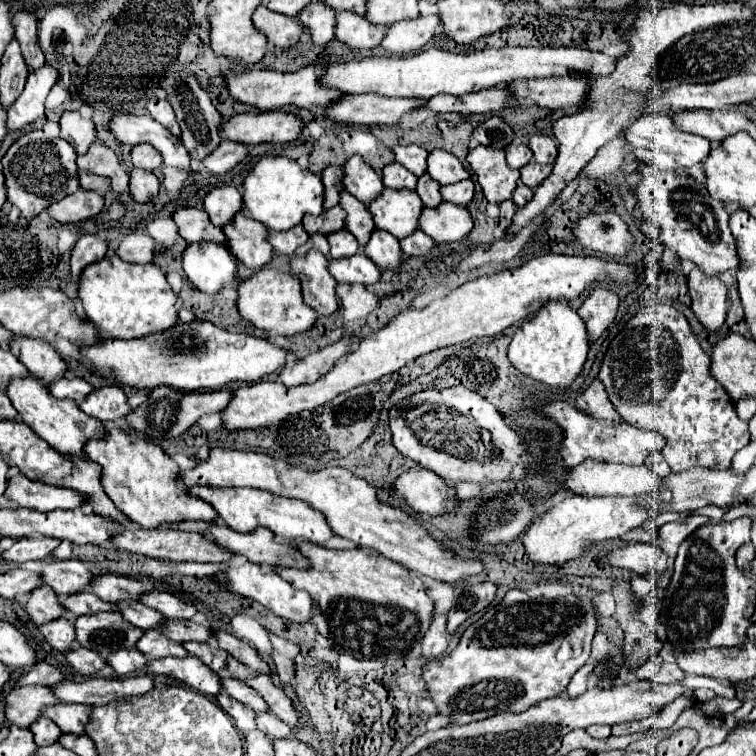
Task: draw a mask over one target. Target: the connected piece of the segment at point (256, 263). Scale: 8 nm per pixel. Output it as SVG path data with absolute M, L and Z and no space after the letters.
M238 213L232 223L222 227L230 253L248 269L262 269L272 257L272 245L266 241L268 229L264 223Z

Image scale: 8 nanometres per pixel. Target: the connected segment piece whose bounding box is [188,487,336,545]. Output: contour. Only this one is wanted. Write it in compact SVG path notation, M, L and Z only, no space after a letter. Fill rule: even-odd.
M190 487L188 493L210 503L218 511L218 515L226 521L226 525L240 533L248 533L258 527L266 527L274 533L278 543L308 539L308 541L320 543L320 545L324 545L326 541L330 541L330 537L336 535L328 527L328 521L324 519L324 515L300 499L286 499L286 497L272 495L262 489L248 489L248 487L234 487L234 489Z

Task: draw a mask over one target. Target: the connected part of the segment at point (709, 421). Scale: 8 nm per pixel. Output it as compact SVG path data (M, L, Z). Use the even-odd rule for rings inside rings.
M656 303L640 309L610 341L600 365L598 379L604 383L614 409L624 421L640 429L660 431L666 437L662 455L668 461L672 473L682 473L692 467L728 469L732 465L734 453L750 443L748 423L738 419L734 401L726 389L710 375L710 357L694 339L686 317L672 305Z

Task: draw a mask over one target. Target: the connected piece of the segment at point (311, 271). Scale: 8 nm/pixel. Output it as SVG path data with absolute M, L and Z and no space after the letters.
M308 251L308 255L300 257L300 255L292 255L290 257L290 271L302 281L302 295L304 295L304 303L310 305L312 309L316 309L318 315L330 315L338 309L338 301L336 301L336 279L332 279L332 275L326 269L328 259L324 255L320 255L320 251Z

